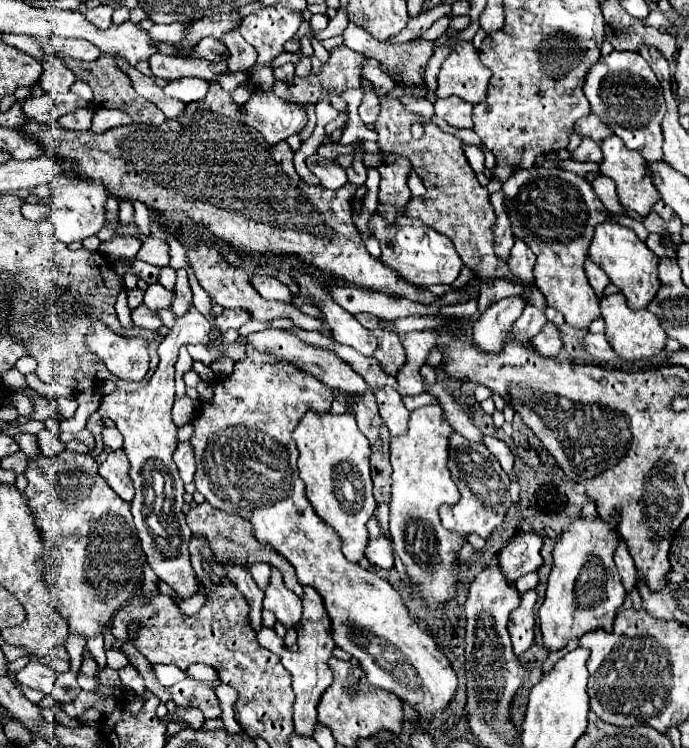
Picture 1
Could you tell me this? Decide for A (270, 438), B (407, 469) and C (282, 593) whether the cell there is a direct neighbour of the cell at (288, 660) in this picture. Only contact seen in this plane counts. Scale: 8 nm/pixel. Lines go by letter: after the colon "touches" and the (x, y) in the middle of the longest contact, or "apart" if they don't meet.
A: touches (325, 610)
B: apart
C: touches (301, 612)

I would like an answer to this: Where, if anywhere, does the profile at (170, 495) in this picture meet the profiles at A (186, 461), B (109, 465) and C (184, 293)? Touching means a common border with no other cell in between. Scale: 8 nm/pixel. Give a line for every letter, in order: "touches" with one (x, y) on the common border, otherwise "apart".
A: touches (176, 464)
B: touches (129, 473)
C: touches (185, 311)

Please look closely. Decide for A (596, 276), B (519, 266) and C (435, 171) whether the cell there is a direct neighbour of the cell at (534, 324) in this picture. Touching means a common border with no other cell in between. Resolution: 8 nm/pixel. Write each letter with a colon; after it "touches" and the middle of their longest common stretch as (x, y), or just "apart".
A: apart
B: apart
C: touches (536, 307)

